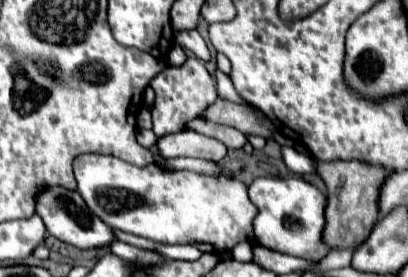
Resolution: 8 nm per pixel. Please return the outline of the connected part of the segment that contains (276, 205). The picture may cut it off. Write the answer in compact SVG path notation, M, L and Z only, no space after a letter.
M257 178L249 184L249 200L257 206L257 216L253 218L253 234L255 240L275 252L289 254L289 256L299 256L307 260L323 260L331 248L329 244L323 242L323 228L325 228L325 196L321 190L301 178Z

